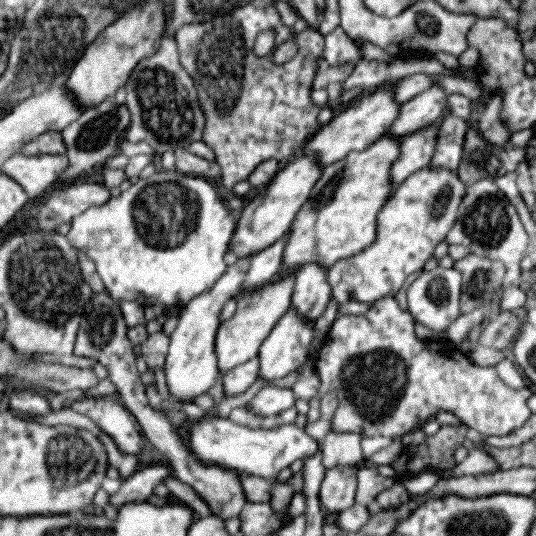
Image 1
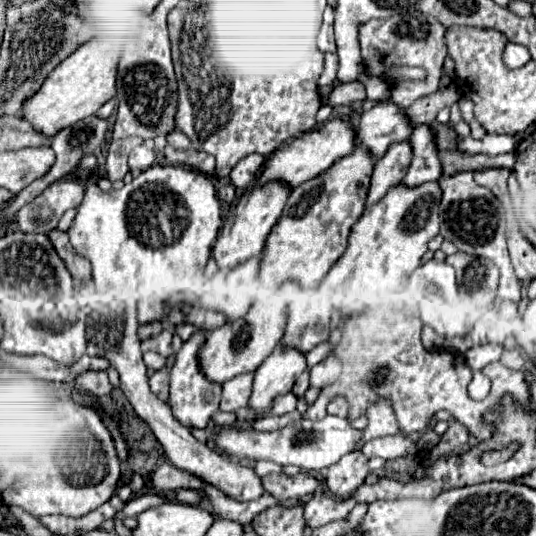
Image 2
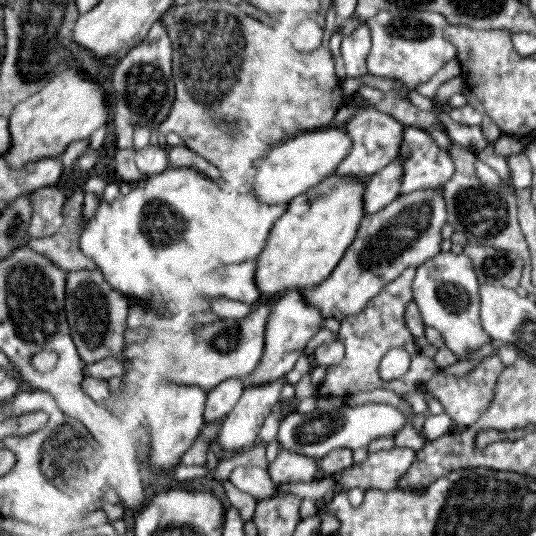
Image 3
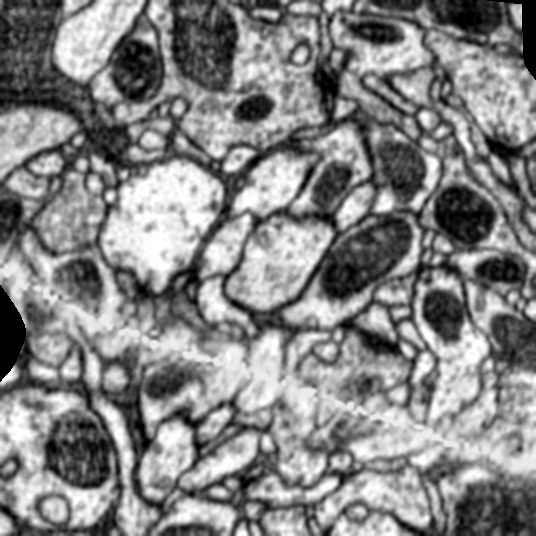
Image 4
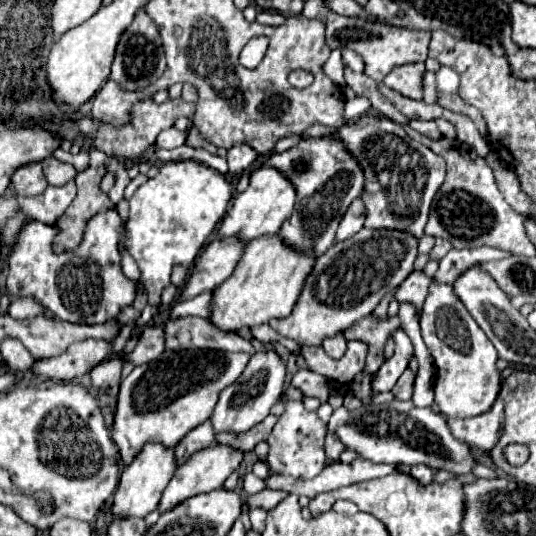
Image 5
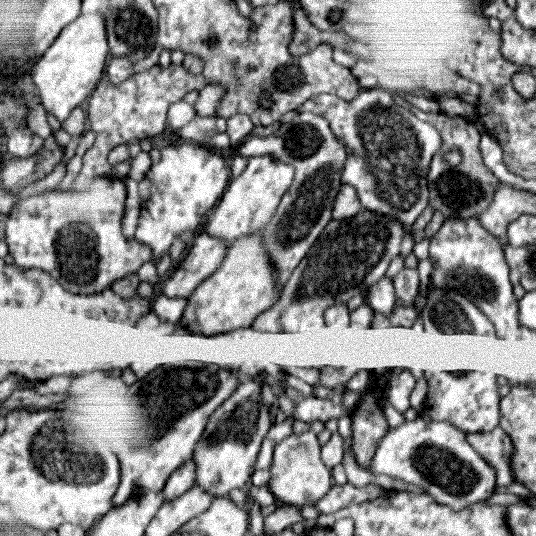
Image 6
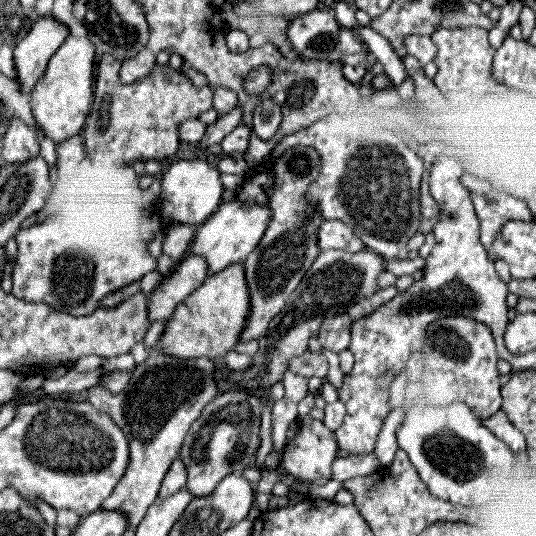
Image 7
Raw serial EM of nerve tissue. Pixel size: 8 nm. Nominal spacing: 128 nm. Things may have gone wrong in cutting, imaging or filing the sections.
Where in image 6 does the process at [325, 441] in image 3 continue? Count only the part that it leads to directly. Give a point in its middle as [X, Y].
[436, 454]

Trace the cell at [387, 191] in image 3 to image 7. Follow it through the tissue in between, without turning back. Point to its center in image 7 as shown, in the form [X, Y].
[335, 236]

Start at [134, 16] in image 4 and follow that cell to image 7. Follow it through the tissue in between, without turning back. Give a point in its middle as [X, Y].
[62, 101]

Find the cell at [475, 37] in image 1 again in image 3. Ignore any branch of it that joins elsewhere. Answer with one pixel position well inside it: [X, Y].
[519, 94]

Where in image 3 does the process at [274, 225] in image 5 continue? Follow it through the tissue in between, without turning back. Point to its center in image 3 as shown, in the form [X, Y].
[302, 162]

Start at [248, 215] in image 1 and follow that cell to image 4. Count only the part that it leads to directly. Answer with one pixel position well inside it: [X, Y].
[224, 250]

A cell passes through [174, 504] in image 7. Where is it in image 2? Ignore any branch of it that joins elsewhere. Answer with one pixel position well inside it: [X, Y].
[276, 376]

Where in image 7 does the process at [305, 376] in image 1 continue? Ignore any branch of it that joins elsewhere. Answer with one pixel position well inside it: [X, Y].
[335, 333]

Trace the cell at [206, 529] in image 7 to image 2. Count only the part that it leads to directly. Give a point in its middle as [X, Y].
[178, 531]

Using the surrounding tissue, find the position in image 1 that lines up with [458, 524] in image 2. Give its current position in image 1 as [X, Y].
[449, 523]

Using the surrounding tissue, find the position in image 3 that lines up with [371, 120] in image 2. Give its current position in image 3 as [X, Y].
[384, 113]

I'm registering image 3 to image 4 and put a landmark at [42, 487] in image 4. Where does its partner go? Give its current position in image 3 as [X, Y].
[32, 492]

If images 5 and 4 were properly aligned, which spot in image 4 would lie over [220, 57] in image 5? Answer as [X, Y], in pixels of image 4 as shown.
[213, 54]

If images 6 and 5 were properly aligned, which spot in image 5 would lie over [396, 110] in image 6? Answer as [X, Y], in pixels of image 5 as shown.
[395, 134]

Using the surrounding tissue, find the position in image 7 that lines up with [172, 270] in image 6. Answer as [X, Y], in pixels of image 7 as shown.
[171, 283]

